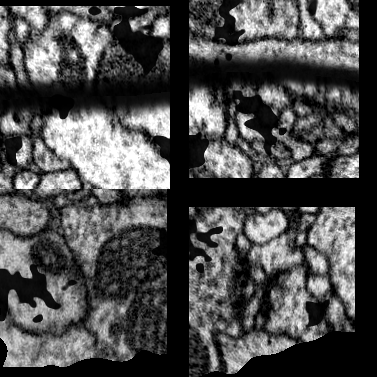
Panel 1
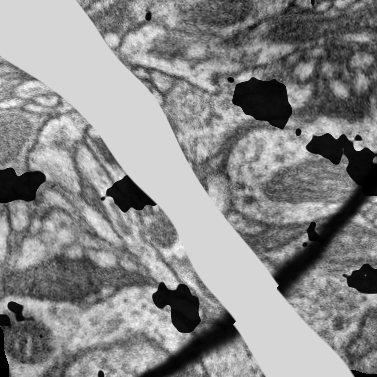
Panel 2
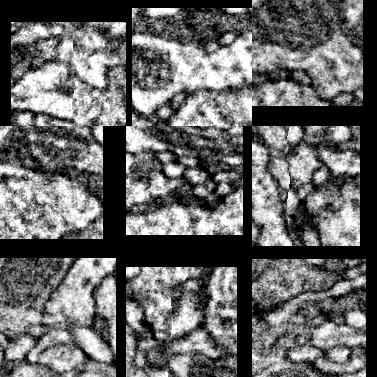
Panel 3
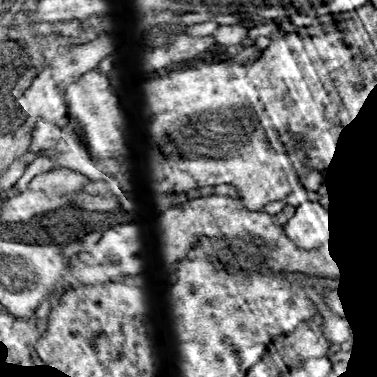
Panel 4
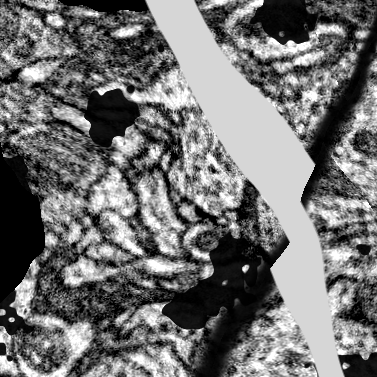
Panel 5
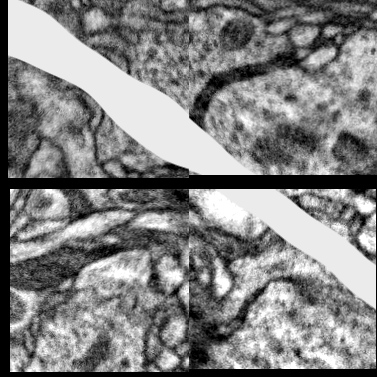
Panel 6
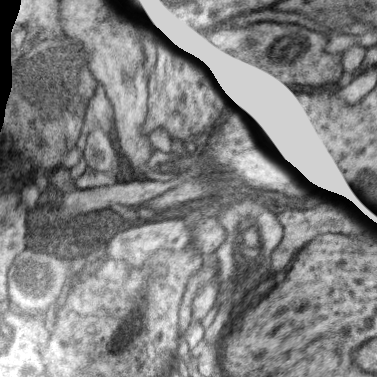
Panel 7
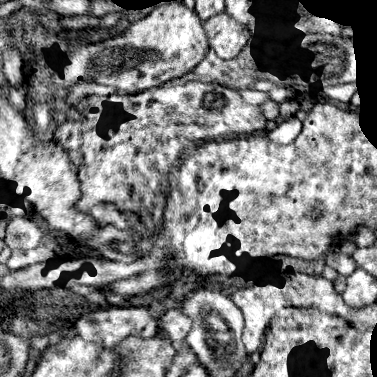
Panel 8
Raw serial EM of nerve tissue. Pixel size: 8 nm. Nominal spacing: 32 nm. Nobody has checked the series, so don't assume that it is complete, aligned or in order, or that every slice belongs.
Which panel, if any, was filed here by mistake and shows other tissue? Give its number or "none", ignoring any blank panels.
1

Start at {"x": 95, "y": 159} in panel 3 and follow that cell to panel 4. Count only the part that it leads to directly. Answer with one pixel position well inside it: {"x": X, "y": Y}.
{"x": 249, "y": 238}

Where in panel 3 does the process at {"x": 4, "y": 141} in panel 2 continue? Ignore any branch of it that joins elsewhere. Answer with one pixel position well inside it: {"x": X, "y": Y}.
{"x": 11, "y": 295}

